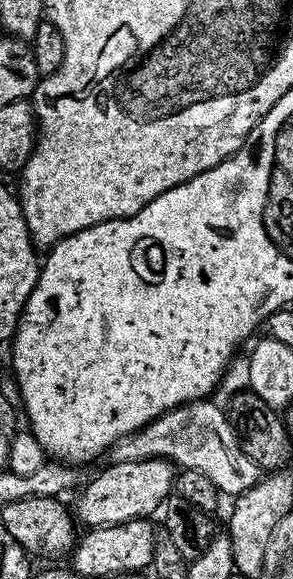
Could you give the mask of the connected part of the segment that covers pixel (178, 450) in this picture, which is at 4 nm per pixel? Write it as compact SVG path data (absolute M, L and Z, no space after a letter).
M211 400L188 402L166 411L129 438L121 438L112 447L110 458L112 462L166 458L177 467L202 472L202 476L213 482L224 496L246 492L262 477L260 467L242 452L232 425L228 423L227 413L219 410Z

